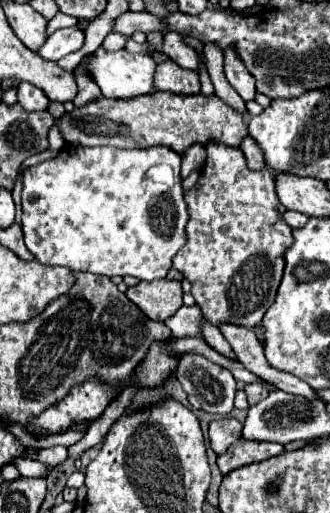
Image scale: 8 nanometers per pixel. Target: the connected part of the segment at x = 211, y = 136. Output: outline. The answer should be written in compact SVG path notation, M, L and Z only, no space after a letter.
M152 92L136 98L104 98L74 108L56 120L66 146L116 146L116 148L148 148L168 146L182 154L194 142L206 144L208 140L240 146L248 134L246 120L218 96L180 96L172 92Z

